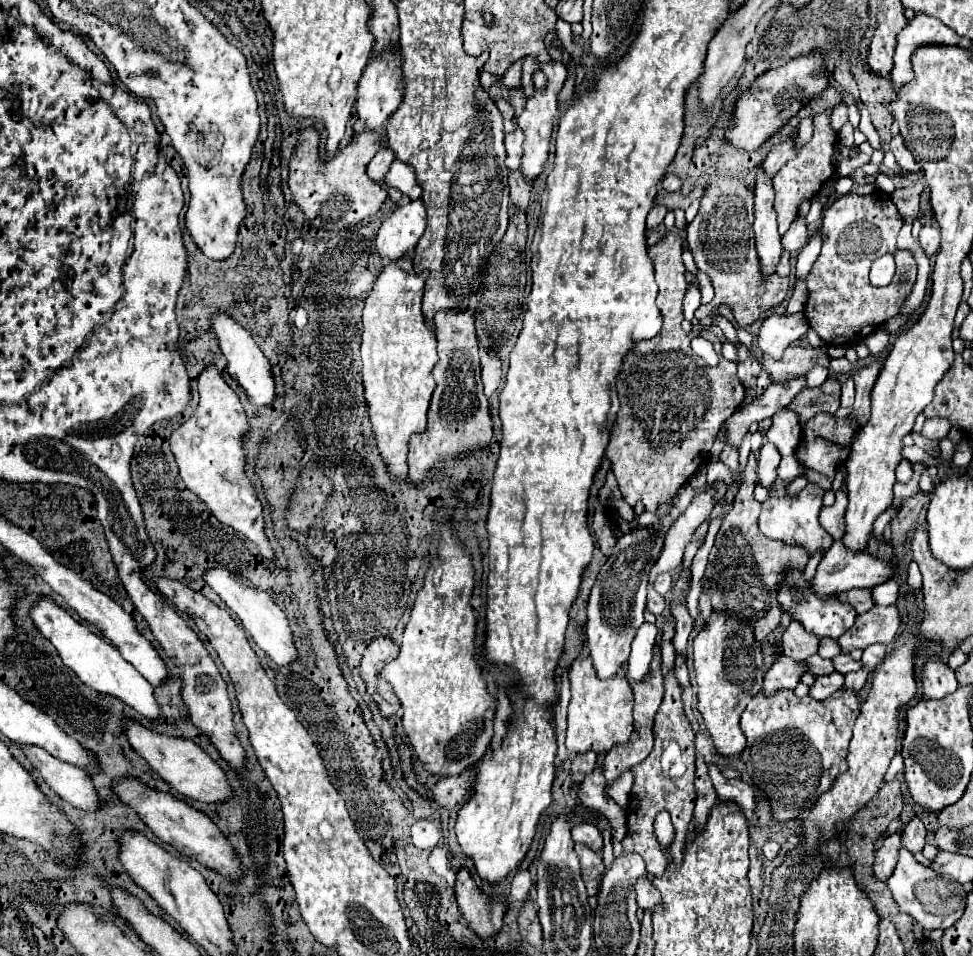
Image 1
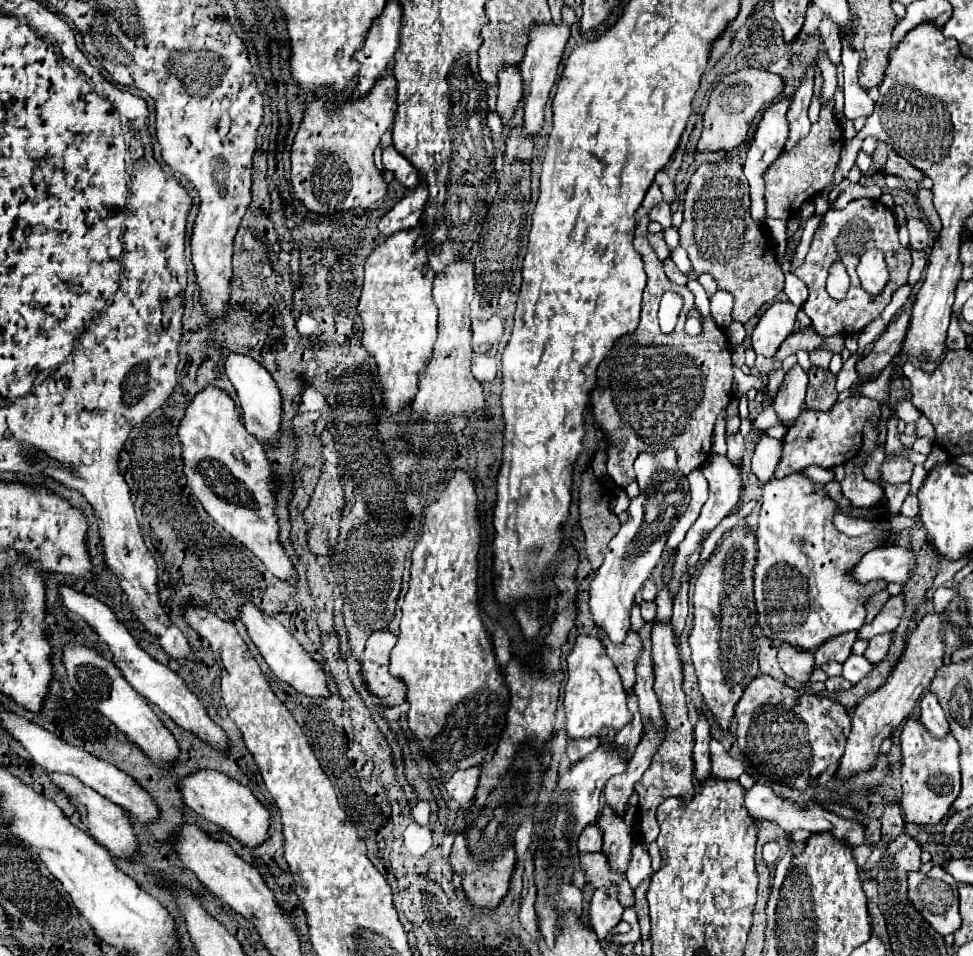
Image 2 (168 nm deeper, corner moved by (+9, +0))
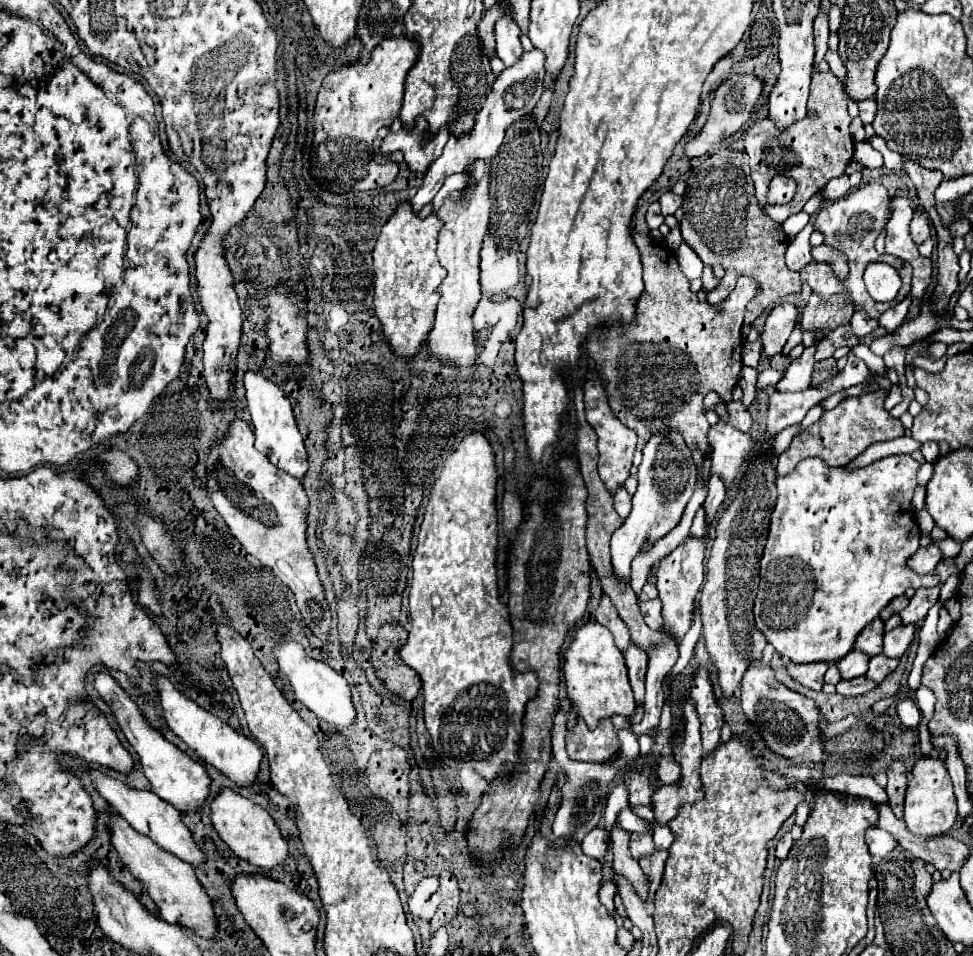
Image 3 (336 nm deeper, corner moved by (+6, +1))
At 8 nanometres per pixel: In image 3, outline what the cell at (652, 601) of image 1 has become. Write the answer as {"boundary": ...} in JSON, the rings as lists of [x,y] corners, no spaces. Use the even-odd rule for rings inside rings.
{"boundary":[[[658,598],[648,600],[648,602],[640,602],[640,612],[652,630],[658,630],[662,626],[662,604]]]}

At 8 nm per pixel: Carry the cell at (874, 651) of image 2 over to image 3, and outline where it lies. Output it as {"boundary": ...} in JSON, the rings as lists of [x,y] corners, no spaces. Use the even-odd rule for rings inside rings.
{"boundary":[[[900,626],[884,634],[884,656],[900,658],[914,638],[914,626]]]}

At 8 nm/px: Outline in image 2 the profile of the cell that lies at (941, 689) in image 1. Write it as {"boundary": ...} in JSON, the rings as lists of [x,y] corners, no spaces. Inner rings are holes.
{"boundary":[[[925,693],[923,699],[921,699],[921,723],[933,733],[933,735],[945,735],[949,731],[949,723],[945,719],[945,713],[941,709],[941,705],[937,703],[937,697],[935,693]]]}

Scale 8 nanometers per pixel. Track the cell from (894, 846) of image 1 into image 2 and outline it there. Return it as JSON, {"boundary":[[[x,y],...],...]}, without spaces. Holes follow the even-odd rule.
{"boundary":[[[889,803],[885,807],[883,813],[883,835],[881,835],[881,845],[885,847],[889,841],[893,841],[895,837],[899,837],[903,833],[903,817],[901,817],[901,809],[895,803]],[[889,839],[889,841],[887,841]]]}

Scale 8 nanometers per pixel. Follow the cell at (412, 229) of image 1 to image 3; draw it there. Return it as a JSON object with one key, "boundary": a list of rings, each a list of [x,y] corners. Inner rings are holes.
{"boundary":[[[534,48],[534,50],[530,50],[530,52],[524,52],[522,58],[520,58],[514,66],[504,68],[504,70],[496,76],[494,86],[492,86],[492,92],[488,94],[484,106],[482,106],[482,108],[476,112],[476,116],[474,116],[474,126],[472,126],[468,132],[460,134],[458,138],[450,138],[448,144],[446,144],[446,148],[444,148],[444,152],[442,152],[442,156],[440,156],[436,162],[430,164],[426,176],[424,176],[422,188],[416,192],[414,198],[410,198],[414,212],[420,212],[422,206],[426,206],[426,204],[432,202],[432,198],[434,198],[434,196],[438,194],[438,190],[442,188],[446,176],[456,174],[456,172],[464,172],[464,170],[470,168],[474,162],[492,158],[492,156],[498,152],[498,148],[500,148],[500,144],[502,144],[502,140],[504,140],[504,130],[506,130],[512,122],[516,122],[516,120],[520,120],[524,114],[528,114],[528,112],[536,106],[536,102],[540,100],[540,96],[542,96],[542,92],[544,92],[544,76],[546,76],[544,60],[546,60],[546,56],[542,54],[542,50]]]}

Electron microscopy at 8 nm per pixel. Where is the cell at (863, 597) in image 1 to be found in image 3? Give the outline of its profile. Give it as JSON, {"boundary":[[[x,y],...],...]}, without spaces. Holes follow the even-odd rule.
{"boundary":[[[900,596],[900,598],[894,598],[882,612],[880,612],[880,618],[882,620],[888,620],[892,614],[898,614],[900,610],[904,610],[908,606],[908,598],[906,596]]]}

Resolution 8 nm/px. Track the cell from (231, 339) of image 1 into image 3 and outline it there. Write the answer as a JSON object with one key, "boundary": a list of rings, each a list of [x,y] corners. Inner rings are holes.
{"boundary":[[[246,372],[244,386],[246,386],[248,408],[252,414],[252,424],[254,424],[254,434],[256,434],[256,448],[262,454],[266,454],[266,458],[274,466],[302,480],[308,472],[308,452],[304,446],[304,438],[296,426],[288,398],[272,380],[266,380],[262,374],[256,374],[256,372]]]}

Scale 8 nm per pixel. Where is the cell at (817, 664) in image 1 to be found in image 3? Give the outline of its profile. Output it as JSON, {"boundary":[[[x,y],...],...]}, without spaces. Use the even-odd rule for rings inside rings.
{"boundary":[[[852,650],[846,658],[838,660],[836,666],[840,668],[842,678],[858,678],[858,676],[864,676],[866,674],[868,660],[870,660],[868,654],[860,652],[860,650]]]}

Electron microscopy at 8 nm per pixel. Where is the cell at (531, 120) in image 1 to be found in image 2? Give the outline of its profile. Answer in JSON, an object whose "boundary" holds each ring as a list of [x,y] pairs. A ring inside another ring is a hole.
{"boundary":[[[535,25],[531,29],[531,37],[529,37],[529,45],[527,45],[527,53],[523,57],[523,61],[519,63],[519,73],[523,79],[523,135],[525,137],[535,137],[541,131],[543,125],[543,111],[549,99],[549,91],[557,79],[557,71],[559,71],[559,63],[563,57],[563,49],[565,43],[569,39],[569,27],[567,25]]]}

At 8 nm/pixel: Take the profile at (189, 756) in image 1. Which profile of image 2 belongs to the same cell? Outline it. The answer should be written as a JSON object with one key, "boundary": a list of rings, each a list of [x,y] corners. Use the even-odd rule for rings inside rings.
{"boundary":[[[197,769],[195,773],[179,779],[177,787],[189,809],[193,809],[195,813],[203,815],[207,821],[225,829],[243,845],[255,847],[267,839],[267,829],[269,829],[267,809],[253,797],[249,787],[229,779],[225,773],[219,773],[213,769]]]}

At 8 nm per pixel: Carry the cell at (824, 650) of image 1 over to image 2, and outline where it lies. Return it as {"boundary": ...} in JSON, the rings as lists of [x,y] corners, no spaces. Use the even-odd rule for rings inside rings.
{"boundary":[[[845,633],[839,635],[837,639],[827,639],[827,643],[823,643],[823,647],[819,647],[819,651],[815,651],[815,669],[821,667],[827,661],[839,661],[845,663],[847,657],[851,655],[851,645],[855,643],[857,633]]]}

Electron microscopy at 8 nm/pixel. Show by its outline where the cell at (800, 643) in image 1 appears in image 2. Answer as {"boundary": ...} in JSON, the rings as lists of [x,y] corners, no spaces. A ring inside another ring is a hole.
{"boundary":[[[783,643],[779,647],[779,665],[789,677],[807,685],[807,675],[813,671],[813,653],[795,651],[795,647],[787,647],[787,643]]]}

